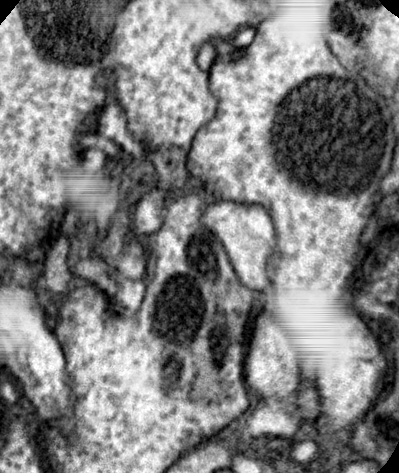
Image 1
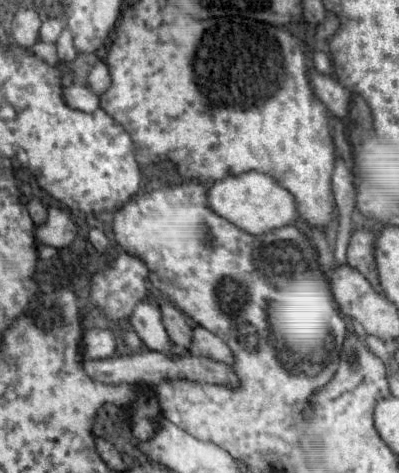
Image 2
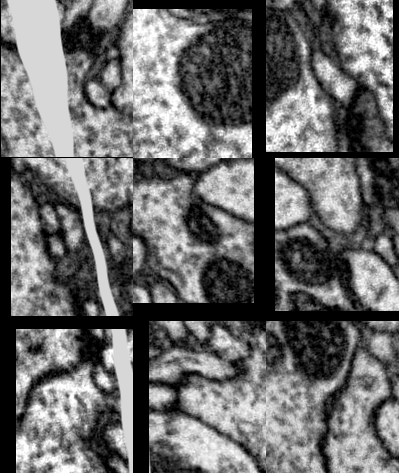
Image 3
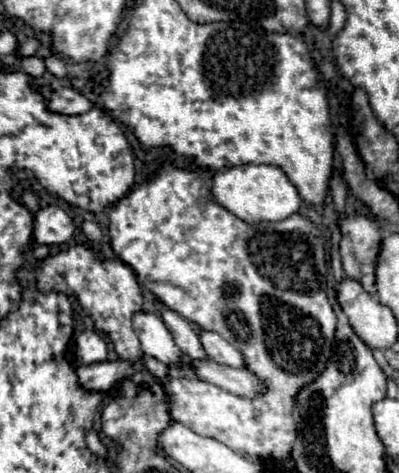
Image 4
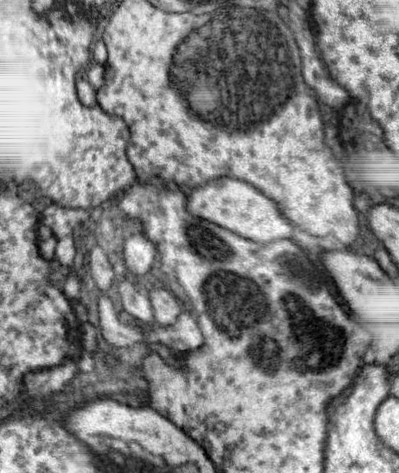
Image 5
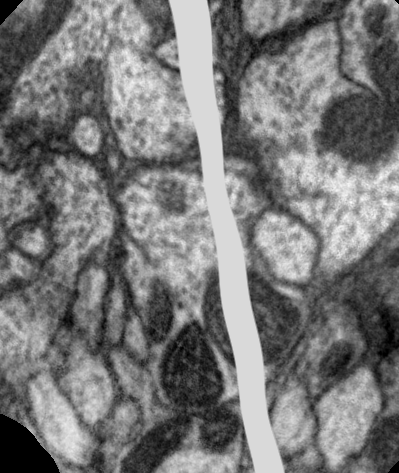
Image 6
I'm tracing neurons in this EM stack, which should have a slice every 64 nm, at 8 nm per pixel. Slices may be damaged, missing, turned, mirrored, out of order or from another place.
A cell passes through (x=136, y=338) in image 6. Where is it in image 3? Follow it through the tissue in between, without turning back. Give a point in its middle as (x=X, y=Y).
(x=224, y=344)

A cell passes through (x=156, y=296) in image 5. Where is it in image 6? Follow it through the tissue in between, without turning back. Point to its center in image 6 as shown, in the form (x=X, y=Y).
(x=116, y=314)

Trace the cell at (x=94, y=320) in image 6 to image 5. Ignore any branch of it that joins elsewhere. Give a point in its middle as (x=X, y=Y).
(x=134, y=303)

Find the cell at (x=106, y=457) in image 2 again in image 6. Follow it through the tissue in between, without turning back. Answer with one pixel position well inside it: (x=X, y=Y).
(x=13, y=266)

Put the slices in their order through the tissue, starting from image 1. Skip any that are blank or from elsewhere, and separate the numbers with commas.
1, 5, 3, 2, 4, 6

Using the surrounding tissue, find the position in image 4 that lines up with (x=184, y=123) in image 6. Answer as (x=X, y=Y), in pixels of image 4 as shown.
(x=114, y=149)

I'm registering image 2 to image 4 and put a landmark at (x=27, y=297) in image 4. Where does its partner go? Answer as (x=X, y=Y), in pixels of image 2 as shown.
(x=31, y=298)

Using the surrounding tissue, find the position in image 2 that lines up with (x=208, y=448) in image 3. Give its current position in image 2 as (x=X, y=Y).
(x=175, y=447)

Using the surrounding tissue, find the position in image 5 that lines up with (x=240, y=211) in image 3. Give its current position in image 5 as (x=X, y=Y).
(x=243, y=229)

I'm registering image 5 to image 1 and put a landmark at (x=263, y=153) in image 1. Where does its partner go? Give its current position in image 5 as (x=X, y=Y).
(x=192, y=131)

